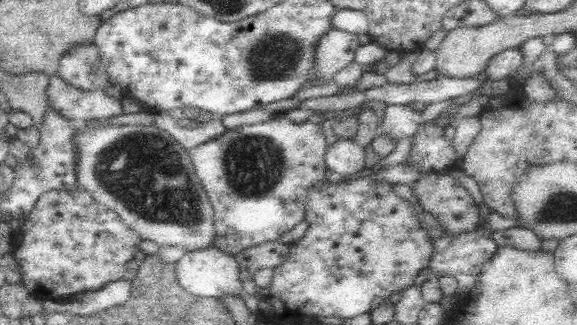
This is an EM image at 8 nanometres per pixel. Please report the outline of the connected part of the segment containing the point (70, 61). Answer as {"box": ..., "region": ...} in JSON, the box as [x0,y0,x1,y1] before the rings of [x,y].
{"box":[55,44,108,89],"region":[[[77,44],[60,58],[55,74],[79,89],[103,89],[108,83],[99,49],[93,44]]]}

